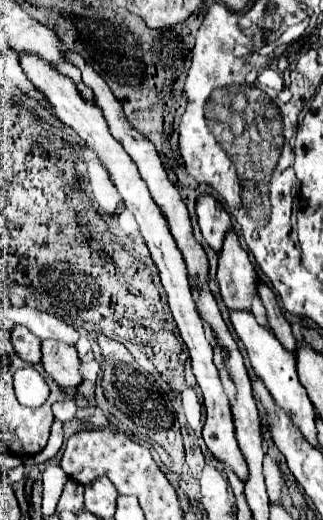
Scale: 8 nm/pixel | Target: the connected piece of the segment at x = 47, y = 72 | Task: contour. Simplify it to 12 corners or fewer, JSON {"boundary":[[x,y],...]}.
{"boundary":[[38,56],[24,74],[96,152],[134,214],[204,396],[208,450],[246,482],[230,402],[186,266],[102,110]]}

